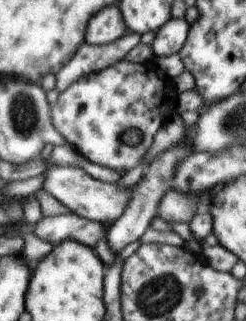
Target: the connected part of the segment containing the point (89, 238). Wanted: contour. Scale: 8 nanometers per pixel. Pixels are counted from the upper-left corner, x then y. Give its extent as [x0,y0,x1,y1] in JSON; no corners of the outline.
[36,213,103,248]

